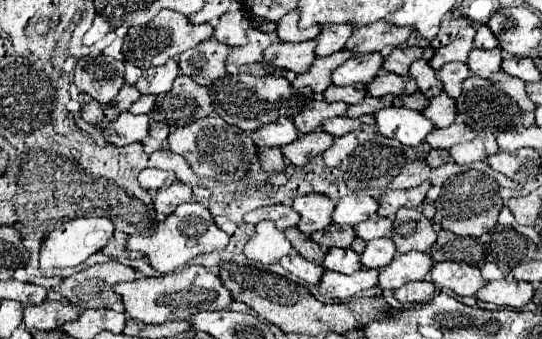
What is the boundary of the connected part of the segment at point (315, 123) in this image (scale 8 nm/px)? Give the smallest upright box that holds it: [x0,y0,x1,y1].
[294,102,348,134]

